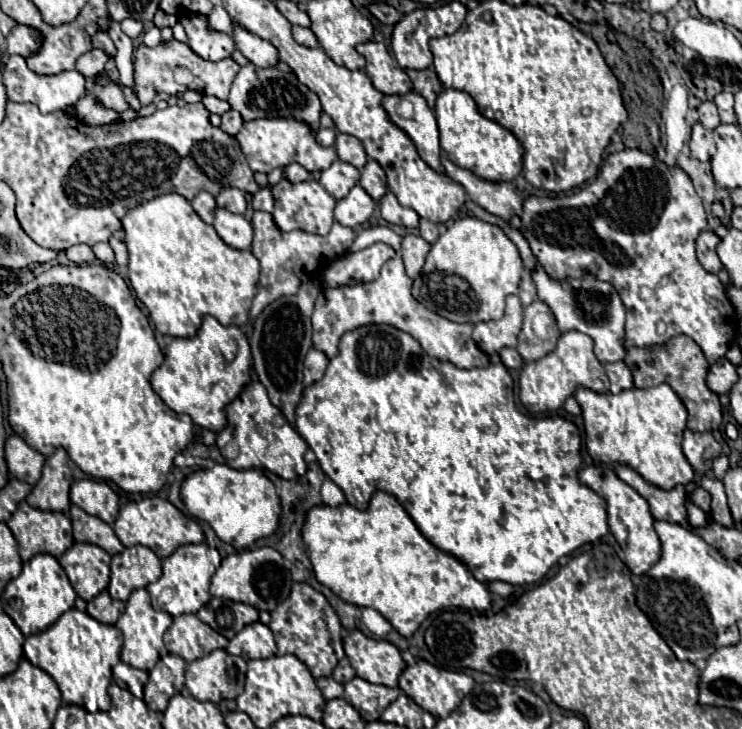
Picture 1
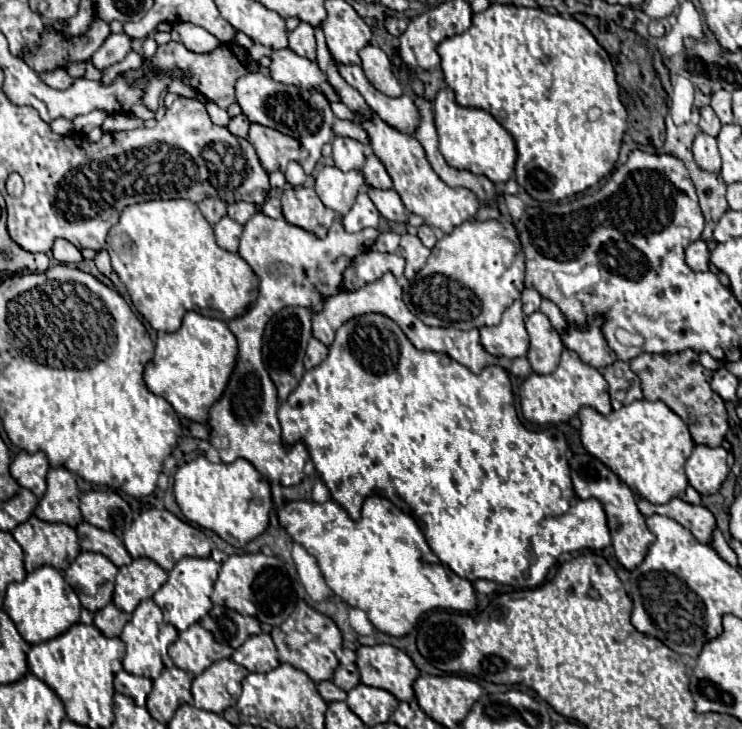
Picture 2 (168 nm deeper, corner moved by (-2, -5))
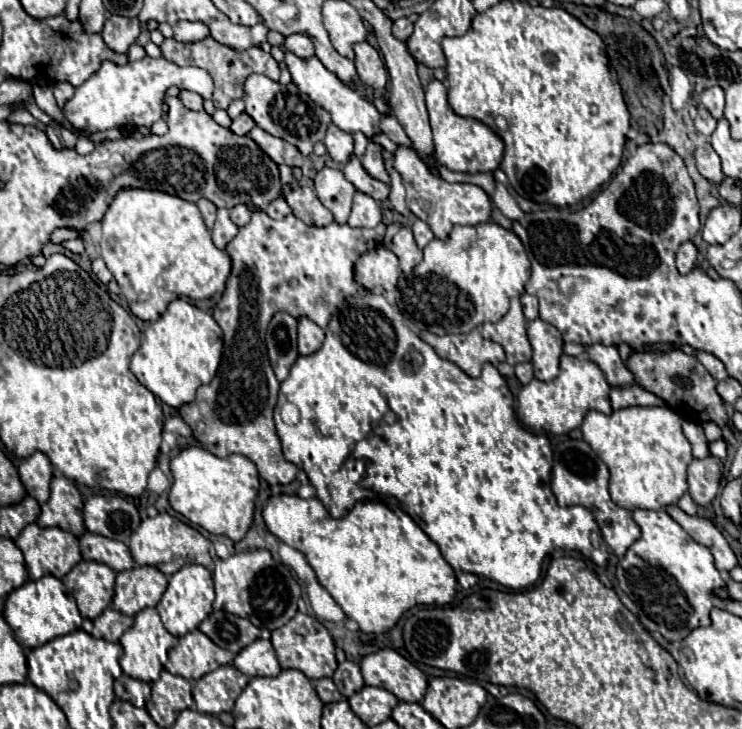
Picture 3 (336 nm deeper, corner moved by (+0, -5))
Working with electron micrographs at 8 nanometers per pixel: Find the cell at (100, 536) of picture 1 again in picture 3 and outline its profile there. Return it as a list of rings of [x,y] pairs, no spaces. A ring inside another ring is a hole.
[[[88,530],[80,536],[80,552],[84,560],[102,562],[110,566],[114,572],[122,572],[134,566],[134,560],[126,544],[100,534],[92,534]]]

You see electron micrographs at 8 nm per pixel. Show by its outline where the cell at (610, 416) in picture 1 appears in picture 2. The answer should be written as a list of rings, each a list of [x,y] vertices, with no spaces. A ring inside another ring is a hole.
[[[636,400],[622,406],[618,412],[610,412],[610,416],[602,416],[592,408],[582,408],[578,418],[582,420],[580,438],[584,448],[594,458],[602,460],[636,496],[652,504],[666,504],[686,490],[684,462],[692,454],[694,440],[684,420],[666,404],[660,400]]]

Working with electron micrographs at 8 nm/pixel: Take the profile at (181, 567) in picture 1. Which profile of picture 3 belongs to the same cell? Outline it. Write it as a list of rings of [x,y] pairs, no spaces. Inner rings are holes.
[[[186,564],[178,572],[174,572],[168,580],[168,588],[162,594],[156,610],[164,622],[164,628],[174,636],[184,636],[198,628],[198,624],[212,612],[214,602],[214,586],[212,572],[200,564]]]

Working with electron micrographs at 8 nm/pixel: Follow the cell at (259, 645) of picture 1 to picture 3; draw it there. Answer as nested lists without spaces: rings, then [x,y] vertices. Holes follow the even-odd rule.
[[[262,638],[242,648],[234,658],[234,666],[250,678],[252,676],[276,676],[280,672],[280,664],[276,660],[276,652],[270,640],[262,640]]]

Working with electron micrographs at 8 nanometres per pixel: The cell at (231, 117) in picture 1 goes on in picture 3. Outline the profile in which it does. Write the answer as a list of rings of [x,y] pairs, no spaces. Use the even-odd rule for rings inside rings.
[[[240,114],[238,118],[234,118],[232,126],[230,126],[230,130],[238,136],[246,136],[252,128],[254,128],[254,120],[248,114]]]

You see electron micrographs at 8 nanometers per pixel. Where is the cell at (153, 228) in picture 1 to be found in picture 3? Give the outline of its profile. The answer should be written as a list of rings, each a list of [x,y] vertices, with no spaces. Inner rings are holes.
[[[120,190],[112,200],[104,220],[102,220],[102,258],[112,272],[114,280],[120,284],[124,298],[128,300],[130,312],[144,322],[156,322],[168,308],[172,300],[190,298],[192,302],[210,300],[224,294],[226,280],[232,272],[232,260],[226,250],[212,244],[210,232],[200,216],[194,202],[186,202],[178,196],[152,190]]]

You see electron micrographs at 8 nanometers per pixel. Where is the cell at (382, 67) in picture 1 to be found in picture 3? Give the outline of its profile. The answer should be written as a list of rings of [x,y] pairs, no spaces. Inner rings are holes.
[[[368,42],[356,44],[354,52],[356,52],[354,62],[356,62],[358,78],[370,88],[376,88],[376,92],[384,92],[386,82],[388,82],[388,70],[380,54]]]

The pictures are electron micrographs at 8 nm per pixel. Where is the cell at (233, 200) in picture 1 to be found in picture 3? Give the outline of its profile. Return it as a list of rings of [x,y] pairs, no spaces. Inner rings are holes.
[[[238,204],[238,206],[234,206],[232,210],[230,210],[230,218],[232,218],[232,222],[236,224],[236,226],[244,226],[244,224],[248,224],[248,220],[250,220],[250,210],[248,210],[248,206],[244,206],[244,204]]]

